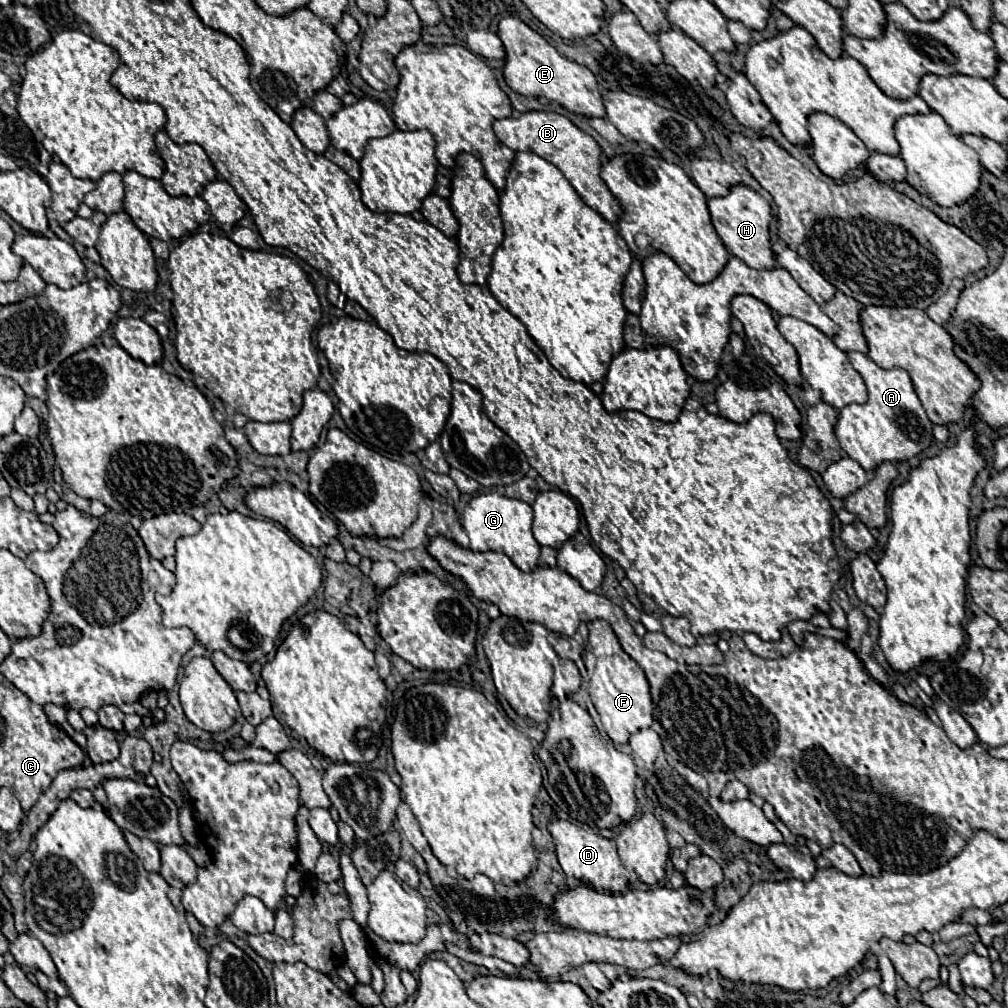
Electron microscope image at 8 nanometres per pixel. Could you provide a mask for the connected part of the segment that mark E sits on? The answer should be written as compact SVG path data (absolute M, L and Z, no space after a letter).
M504 17L498 23L496 33L504 45L504 79L512 91L526 97L546 97L560 103L570 113L582 113L586 117L604 117L602 95L598 91L596 77L584 65L562 57L550 43L546 43L536 31L532 31L518 17Z

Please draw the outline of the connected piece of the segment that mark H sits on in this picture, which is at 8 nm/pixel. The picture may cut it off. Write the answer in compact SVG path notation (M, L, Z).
M732 185L728 195L724 197L710 197L708 209L712 217L712 225L724 243L724 247L730 251L730 255L742 259L746 265L754 269L772 269L774 267L774 253L770 245L770 233L768 225L772 219L770 203L756 191L748 189L746 185Z

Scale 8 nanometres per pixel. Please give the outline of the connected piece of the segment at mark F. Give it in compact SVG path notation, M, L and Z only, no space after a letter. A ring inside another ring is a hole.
M596 619L588 625L588 629L590 639L584 651L584 665L590 677L590 699L600 713L606 735L614 743L628 743L628 737L636 729L652 725L652 701L648 681L638 663L628 653L624 653L612 627L606 621Z

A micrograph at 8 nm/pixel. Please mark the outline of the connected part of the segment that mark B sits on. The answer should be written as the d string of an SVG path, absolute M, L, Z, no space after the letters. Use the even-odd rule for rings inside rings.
M526 111L520 117L496 119L492 127L496 137L512 151L532 151L542 159L550 161L552 165L556 165L562 171L562 175L570 181L570 185L576 189L576 193L584 199L586 205L596 209L606 221L616 223L622 209L614 199L614 195L610 193L610 189L606 187L606 183L600 179L602 149L590 135L578 129L568 117L552 111Z

